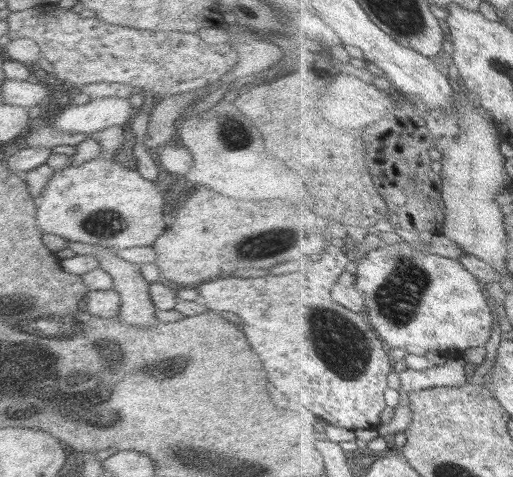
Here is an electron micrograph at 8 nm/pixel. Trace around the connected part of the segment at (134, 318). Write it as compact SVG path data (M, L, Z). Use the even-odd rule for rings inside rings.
M68 242L67 248L81 256L94 256L94 259L98 262L98 267L104 270L104 272L112 278L113 289L118 292L119 299L121 300L117 322L122 324L126 323L133 327L152 327L152 325L158 325L159 321L156 319L156 316L154 316L158 309L151 303L148 291L149 283L144 281L138 264L128 262L123 258L116 256L114 249L100 247L98 245Z

